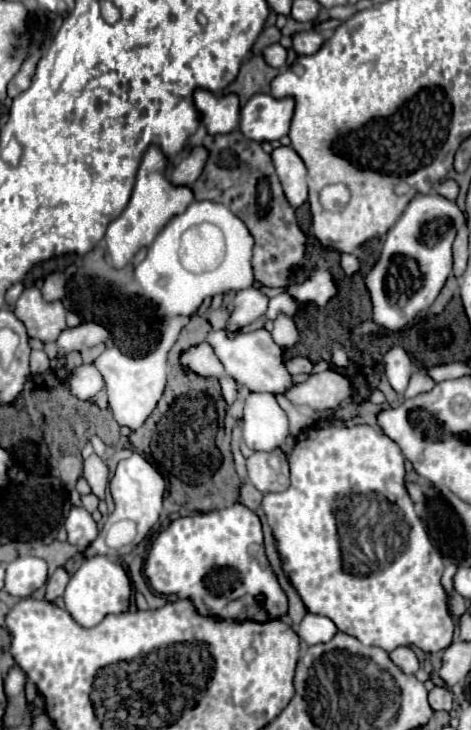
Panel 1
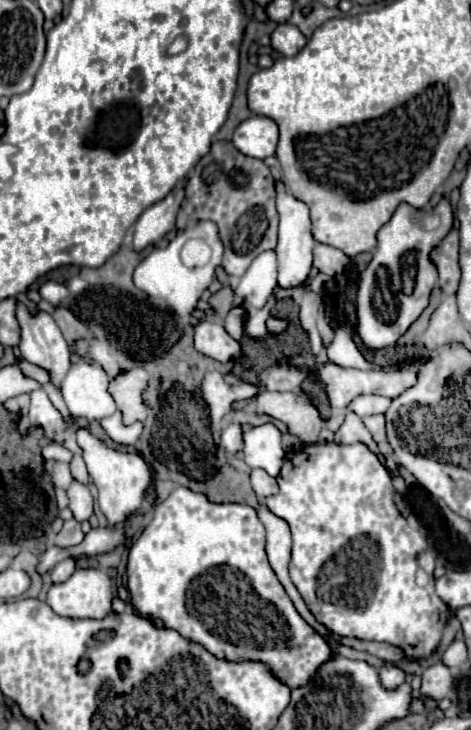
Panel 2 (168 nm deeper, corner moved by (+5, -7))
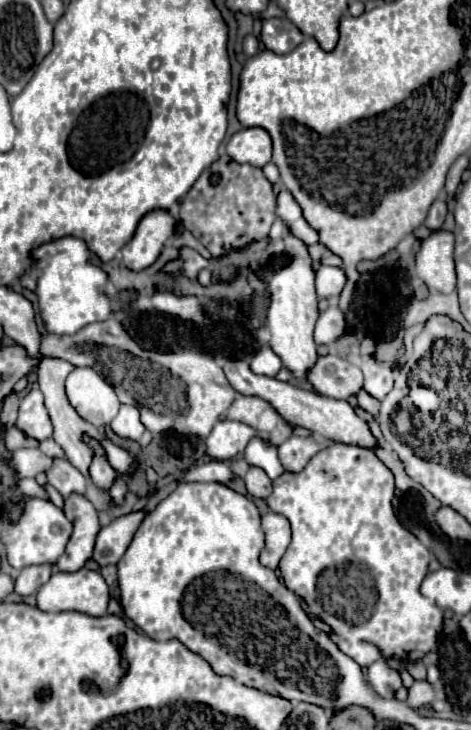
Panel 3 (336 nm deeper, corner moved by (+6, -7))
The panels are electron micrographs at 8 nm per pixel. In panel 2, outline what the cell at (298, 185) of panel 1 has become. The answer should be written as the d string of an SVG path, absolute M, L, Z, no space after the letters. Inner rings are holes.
M277 182L277 212L279 212L279 240L277 240L277 260L279 260L279 278L277 284L283 290L297 290L309 278L313 266L313 234L311 234L311 220L309 208L299 202L283 182Z

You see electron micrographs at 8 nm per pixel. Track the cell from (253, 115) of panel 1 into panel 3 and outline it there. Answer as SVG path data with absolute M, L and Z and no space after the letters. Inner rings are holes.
M242 128L230 138L226 152L240 164L262 168L272 158L272 138L264 128Z

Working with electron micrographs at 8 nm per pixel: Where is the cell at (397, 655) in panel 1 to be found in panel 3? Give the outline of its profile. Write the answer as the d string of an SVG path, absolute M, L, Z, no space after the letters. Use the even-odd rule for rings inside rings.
M384 658L376 660L370 668L368 668L368 680L374 688L374 692L382 698L394 698L398 688L402 686L402 680L400 680L400 674L392 668L386 666Z

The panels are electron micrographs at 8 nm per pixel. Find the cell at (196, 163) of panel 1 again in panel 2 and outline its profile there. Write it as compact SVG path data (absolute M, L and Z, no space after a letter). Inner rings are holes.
M175 188L167 198L149 206L133 230L133 250L141 252L175 228L175 216L183 202L183 188Z

